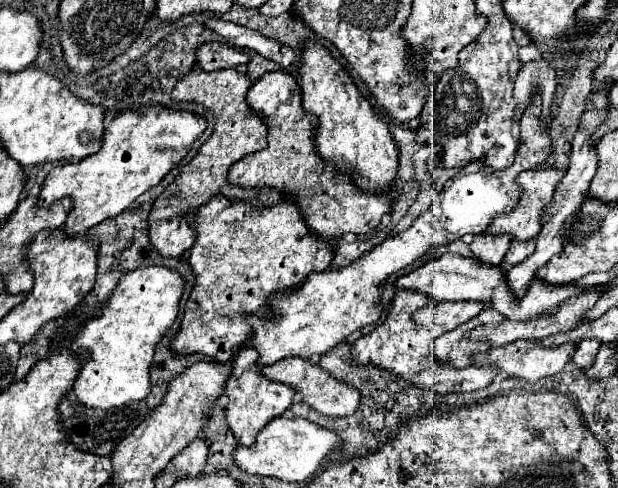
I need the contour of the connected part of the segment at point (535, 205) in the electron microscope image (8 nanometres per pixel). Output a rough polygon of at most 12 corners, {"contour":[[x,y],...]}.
{"contour":[[538,167],[518,175],[522,199],[488,233],[534,239],[564,171]]}

